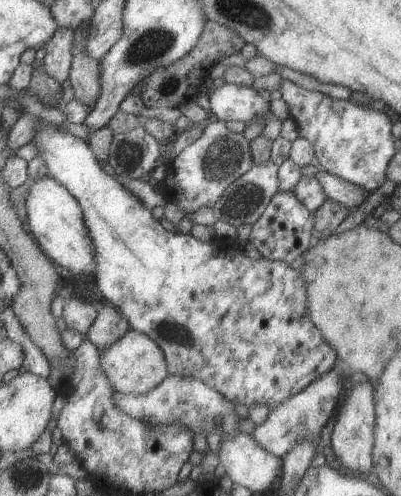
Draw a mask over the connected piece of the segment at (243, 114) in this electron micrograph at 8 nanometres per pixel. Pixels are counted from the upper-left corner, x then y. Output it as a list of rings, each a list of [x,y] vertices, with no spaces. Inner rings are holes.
[[[223,82],[208,95],[211,118],[249,123],[255,116],[269,117],[269,102],[265,101],[253,86]]]

